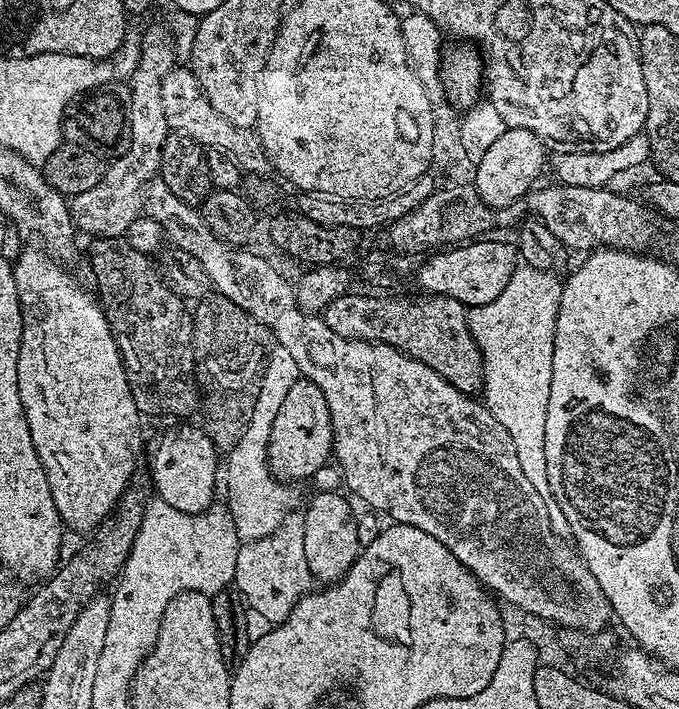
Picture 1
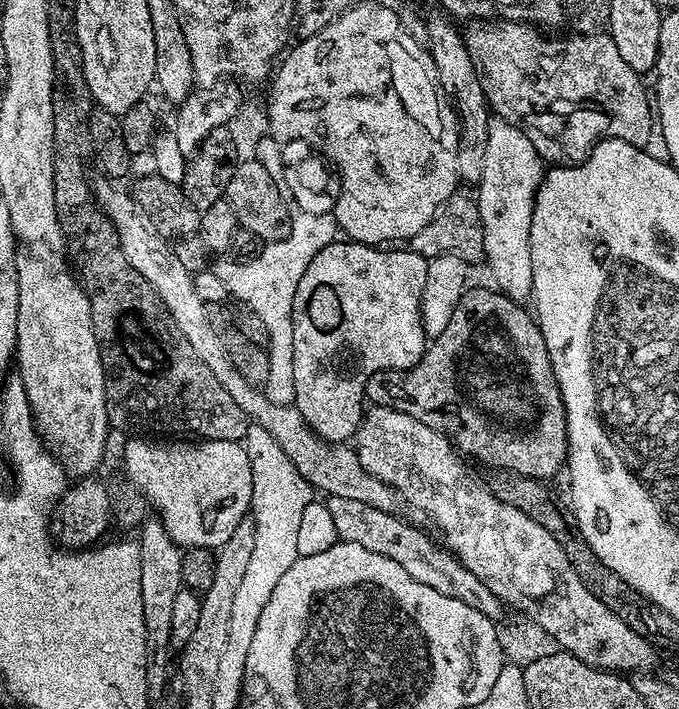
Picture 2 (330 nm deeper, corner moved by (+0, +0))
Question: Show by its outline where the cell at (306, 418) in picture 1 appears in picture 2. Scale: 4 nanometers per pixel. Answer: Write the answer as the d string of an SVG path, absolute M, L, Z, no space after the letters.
M334 242L330 246L326 246L322 250L316 252L315 258L310 262L310 266L306 266L306 274L302 274L302 278L298 282L296 287L296 293L294 294L294 306L292 307L292 325L294 326L294 394L296 399L294 401L294 407L300 411L302 418L307 422L309 428L313 428L318 436L321 436L323 440L329 440L331 444L342 444L351 441L356 435L356 431L360 428L360 421L366 411L366 397L364 391L368 385L368 379L371 378L375 372L382 372L385 370L407 370L420 361L424 357L424 350L426 347L426 337L424 335L424 328L420 324L420 299L422 298L422 286L426 286L426 270L428 269L429 257L419 256L416 252L388 252L392 250L385 250L380 246L373 246L370 244L357 244L355 242Z

